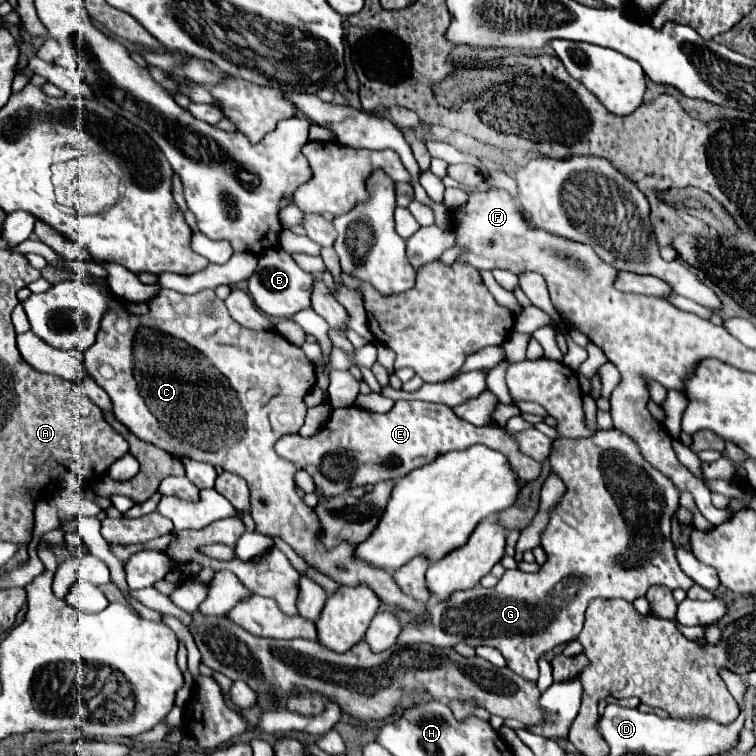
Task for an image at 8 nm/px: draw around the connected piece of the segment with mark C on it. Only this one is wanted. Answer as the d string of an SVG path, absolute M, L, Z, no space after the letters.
M162 289L146 303L114 299L110 311L102 319L96 343L84 353L84 357L84 367L108 393L112 413L138 439L176 457L190 457L194 461L220 465L222 469L246 479L250 487L250 515L258 533L282 539L309 566L342 585L364 583L374 589L384 603L410 611L414 619L424 615L424 605L412 597L406 597L402 589L398 589L392 573L386 573L386 569L374 569L374 565L362 565L362 561L354 561L354 545L342 543L334 549L326 549L322 541L318 541L318 517L314 517L314 509L306 507L296 493L296 467L288 459L278 457L274 451L274 443L282 435L298 433L302 427L308 411L304 395L316 383L314 365L300 347L288 343L280 333L252 331L242 327L230 317L224 301L218 299L212 289L204 289L194 295Z

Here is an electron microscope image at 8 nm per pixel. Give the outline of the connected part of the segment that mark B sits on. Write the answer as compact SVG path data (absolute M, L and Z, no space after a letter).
M268 249L258 255L258 267L254 275L248 279L248 291L254 297L254 305L258 311L270 315L270 317L286 317L292 319L298 311L310 309L310 295L314 289L316 275L302 271L294 259L282 251L282 249Z

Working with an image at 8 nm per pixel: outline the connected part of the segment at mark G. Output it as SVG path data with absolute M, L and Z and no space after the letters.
M618 429L598 431L590 439L556 439L550 455L552 471L566 485L566 495L552 511L550 523L541 535L541 547L548 551L548 561L536 573L522 573L518 569L506 571L496 587L466 589L450 595L446 601L428 605L428 621L414 625L410 621L400 637L400 645L428 643L434 647L454 647L468 643L472 647L490 645L498 649L508 667L526 681L538 679L538 657L560 643L570 643L578 637L584 623L586 607L592 599L626 599L644 597L650 585L666 585L670 589L690 589L694 581L680 569L674 543L670 539L672 513L678 509L678 487L642 457L638 445Z

